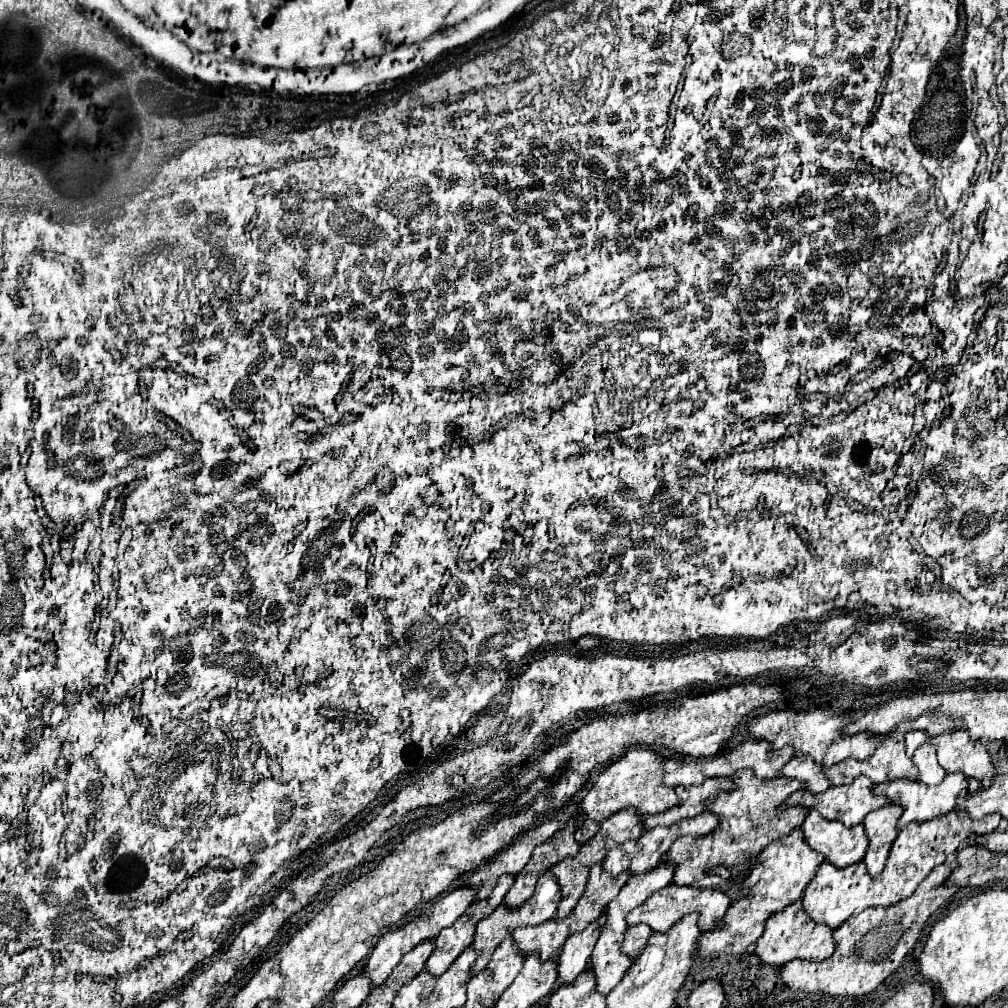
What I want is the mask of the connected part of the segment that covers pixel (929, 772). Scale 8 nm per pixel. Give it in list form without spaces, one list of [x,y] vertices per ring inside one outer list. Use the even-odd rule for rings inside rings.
[[[923,745],[923,749],[917,749],[913,755],[913,763],[919,771],[919,775],[917,775],[919,783],[939,785],[945,779],[945,771],[937,763],[937,757],[935,757],[935,751],[931,749],[931,745]]]

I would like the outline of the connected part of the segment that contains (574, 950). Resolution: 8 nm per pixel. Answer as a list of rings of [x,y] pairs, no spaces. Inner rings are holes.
[[[593,921],[585,931],[579,931],[571,937],[567,937],[565,945],[561,947],[559,959],[557,959],[557,979],[563,985],[571,985],[575,977],[587,967],[589,955],[599,939],[601,933],[601,921]]]

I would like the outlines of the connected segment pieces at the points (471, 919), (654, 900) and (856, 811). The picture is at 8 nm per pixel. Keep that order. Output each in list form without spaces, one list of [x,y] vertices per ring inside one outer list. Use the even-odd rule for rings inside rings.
[[[503,875],[499,877],[493,893],[489,899],[473,903],[459,919],[457,923],[453,923],[451,927],[443,929],[437,939],[435,939],[435,951],[429,955],[427,963],[425,963],[425,971],[433,977],[439,977],[447,971],[447,967],[457,959],[457,955],[469,947],[471,943],[471,935],[475,931],[475,923],[487,915],[491,915],[491,911],[495,911],[501,901],[503,901],[503,893],[509,891],[513,883],[511,875]]]
[[[669,885],[669,887],[663,887],[661,891],[655,891],[651,895],[651,899],[647,899],[643,905],[635,907],[635,911],[631,911],[631,915],[627,915],[627,925],[633,927],[639,923],[645,923],[657,933],[667,933],[687,913],[697,913],[699,915],[699,929],[707,931],[707,927],[713,927],[715,923],[719,923],[719,919],[723,919],[729,903],[731,903],[731,899],[725,893],[715,891],[715,889],[693,889],[687,885],[681,885],[681,887]]]
[[[857,777],[849,785],[829,787],[825,793],[819,793],[819,795],[811,795],[809,791],[803,791],[803,789],[795,791],[777,809],[785,811],[787,807],[801,805],[801,807],[819,811],[819,815],[823,815],[825,819],[837,819],[837,821],[843,821],[845,827],[853,827],[853,825],[859,825],[867,813],[889,803],[887,799],[879,799],[871,795],[871,789],[873,789],[873,783],[869,779]]]

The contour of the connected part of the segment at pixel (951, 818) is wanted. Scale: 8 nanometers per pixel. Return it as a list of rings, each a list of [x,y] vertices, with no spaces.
[[[951,811],[947,815],[935,817],[931,821],[923,823],[909,823],[903,827],[897,835],[897,839],[891,845],[887,865],[877,877],[869,877],[863,863],[855,863],[845,867],[843,871],[835,865],[823,861],[817,867],[815,877],[805,887],[805,893],[801,897],[801,905],[805,913],[815,923],[825,923],[831,929],[837,929],[845,919],[851,915],[861,913],[867,907],[889,907],[897,903],[899,899],[911,895],[911,891],[929,875],[929,871],[937,865],[941,865],[951,853],[955,853],[959,847],[973,843],[977,835],[989,835],[997,831],[1001,817],[999,815],[987,815],[979,821],[963,815],[963,811]]]

